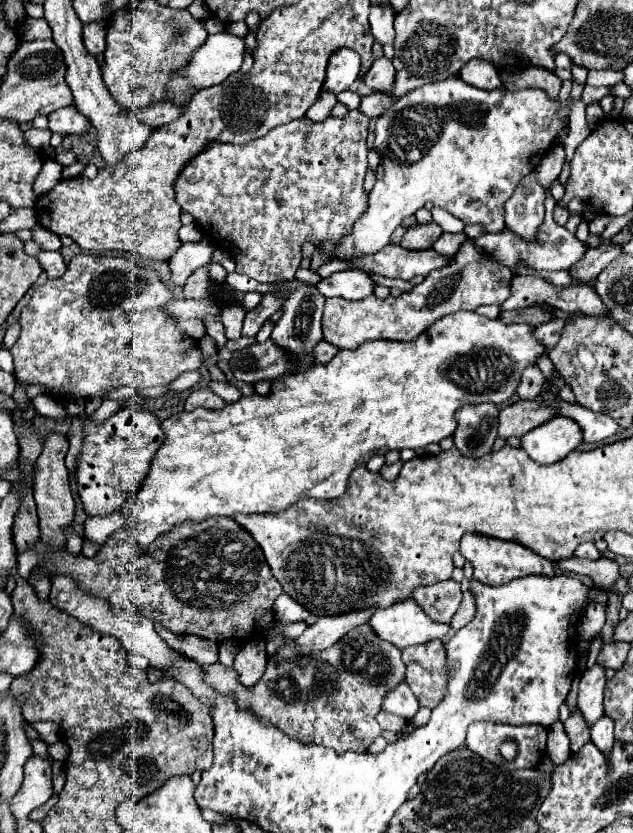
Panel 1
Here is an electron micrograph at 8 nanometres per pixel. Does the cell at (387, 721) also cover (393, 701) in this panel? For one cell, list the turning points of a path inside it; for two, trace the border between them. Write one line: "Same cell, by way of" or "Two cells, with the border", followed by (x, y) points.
Two cells, with the border (381, 711), (389, 712), (390, 714), (397, 714), (398, 716), (402, 716), (402, 718), (405, 718), (407, 721)

